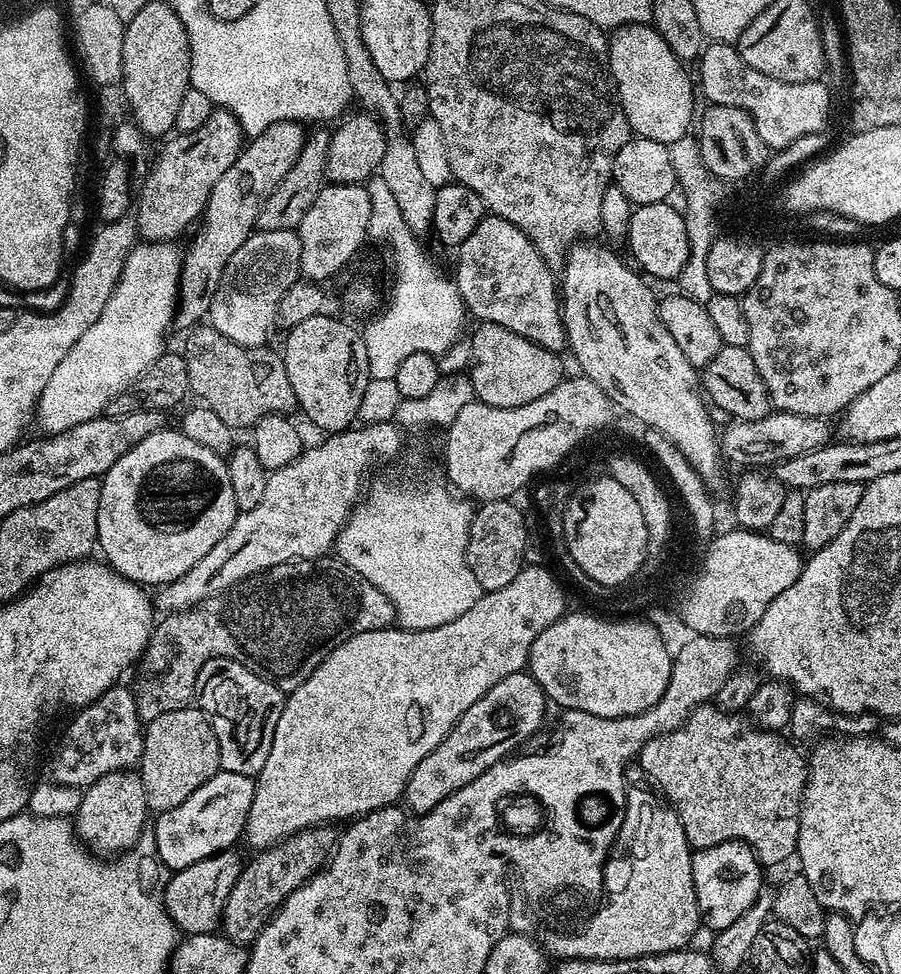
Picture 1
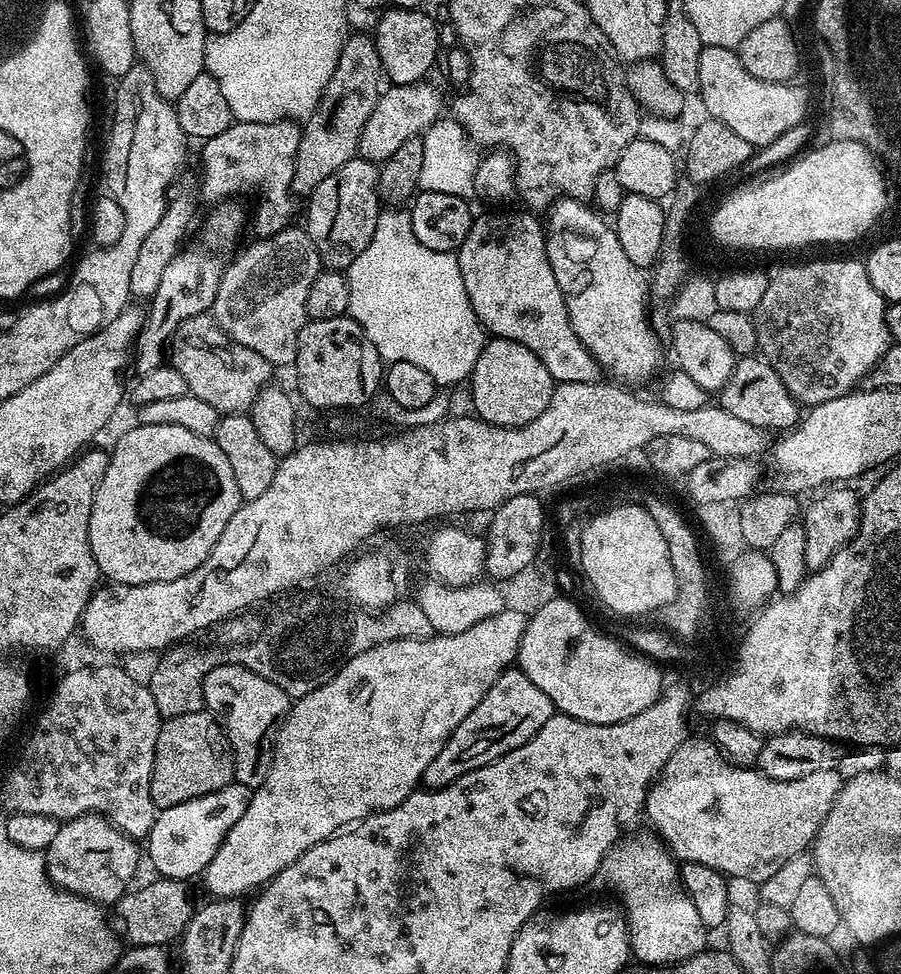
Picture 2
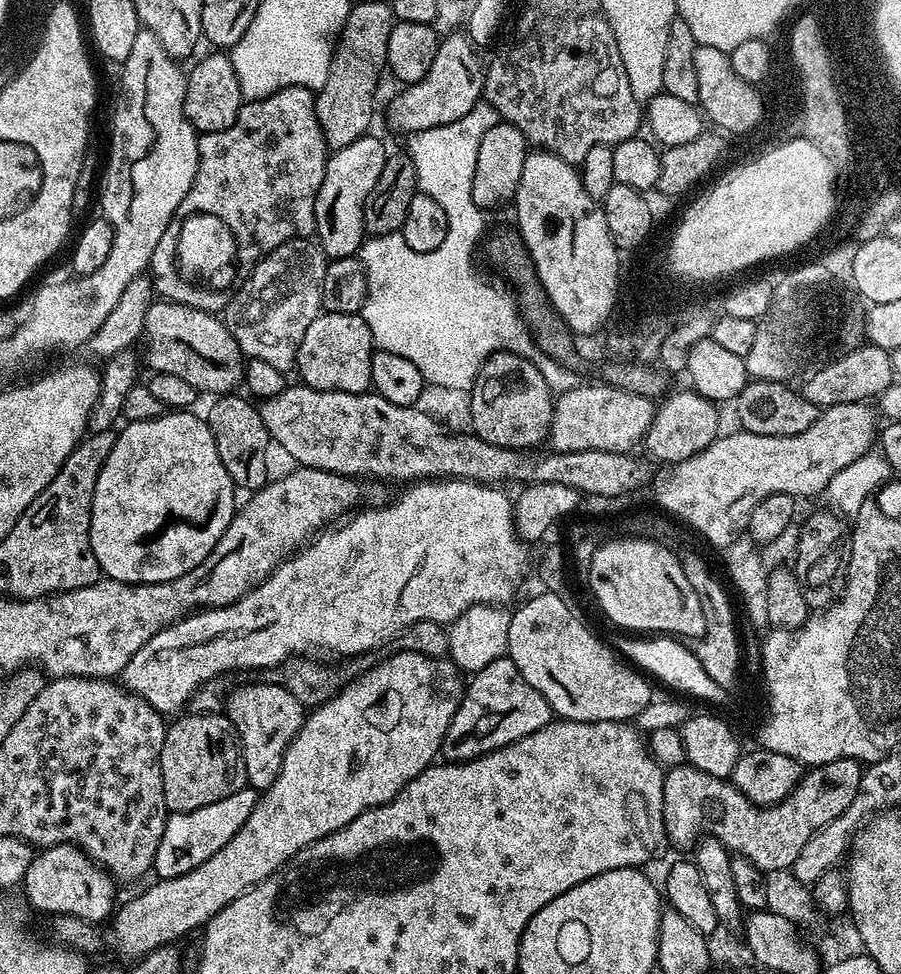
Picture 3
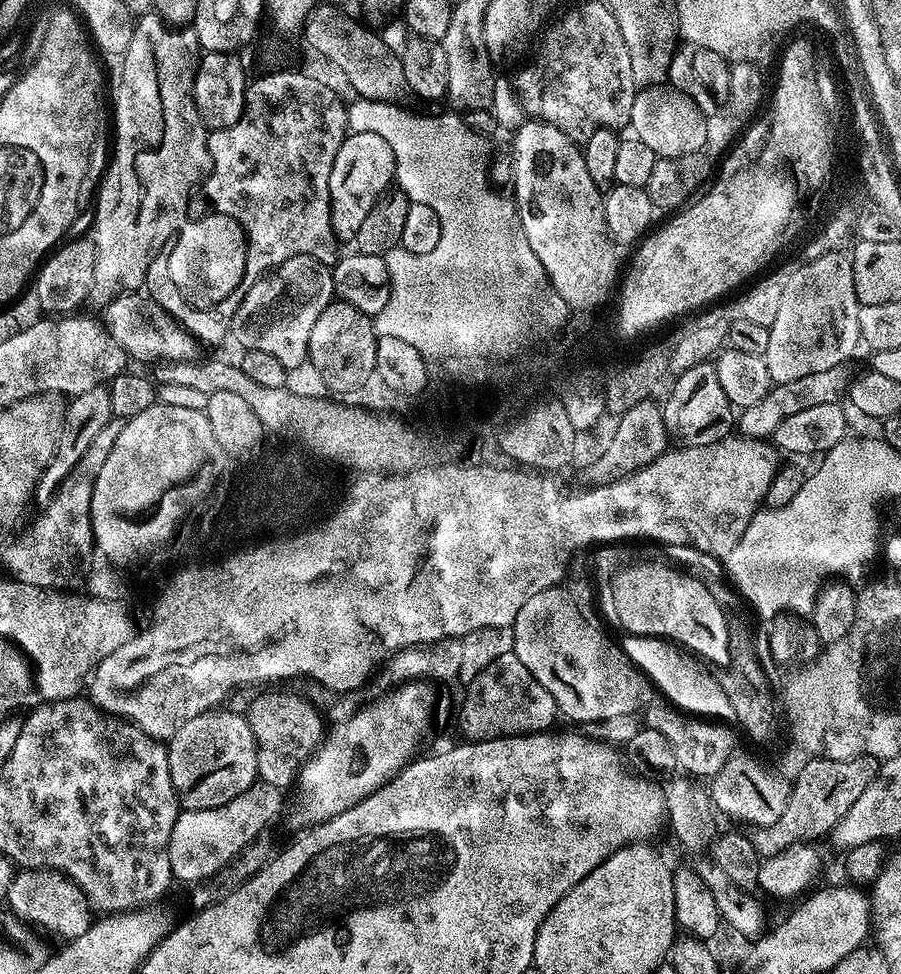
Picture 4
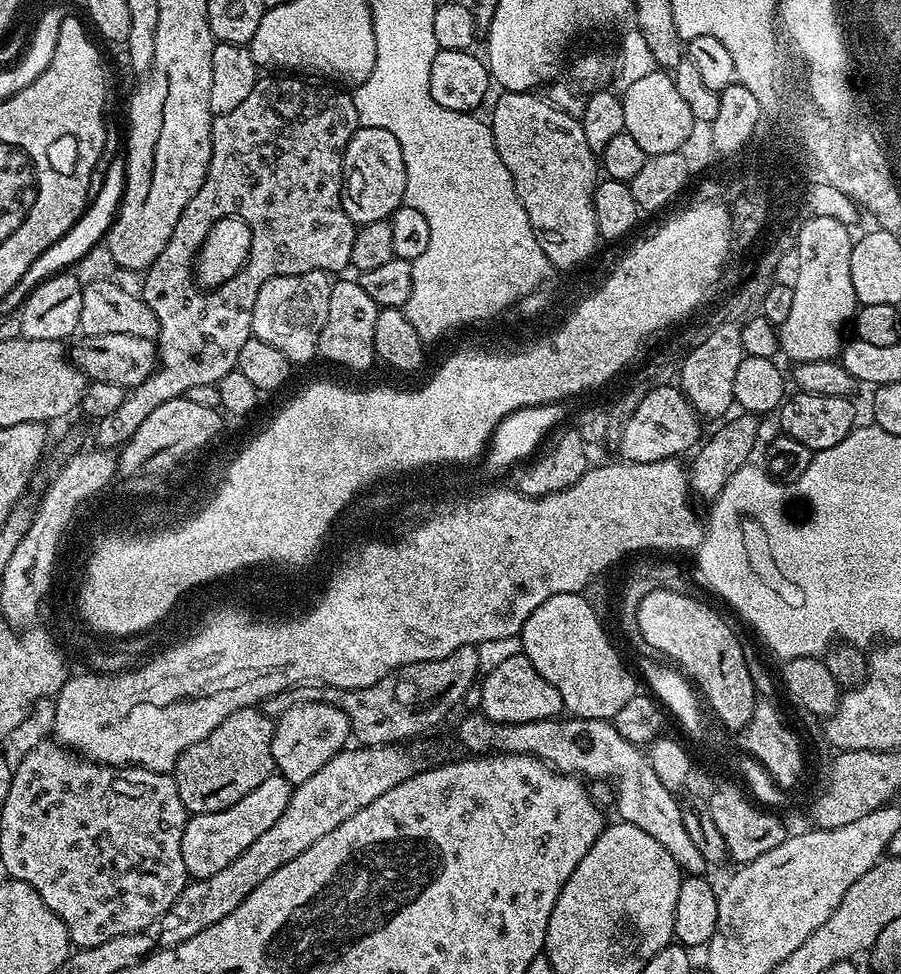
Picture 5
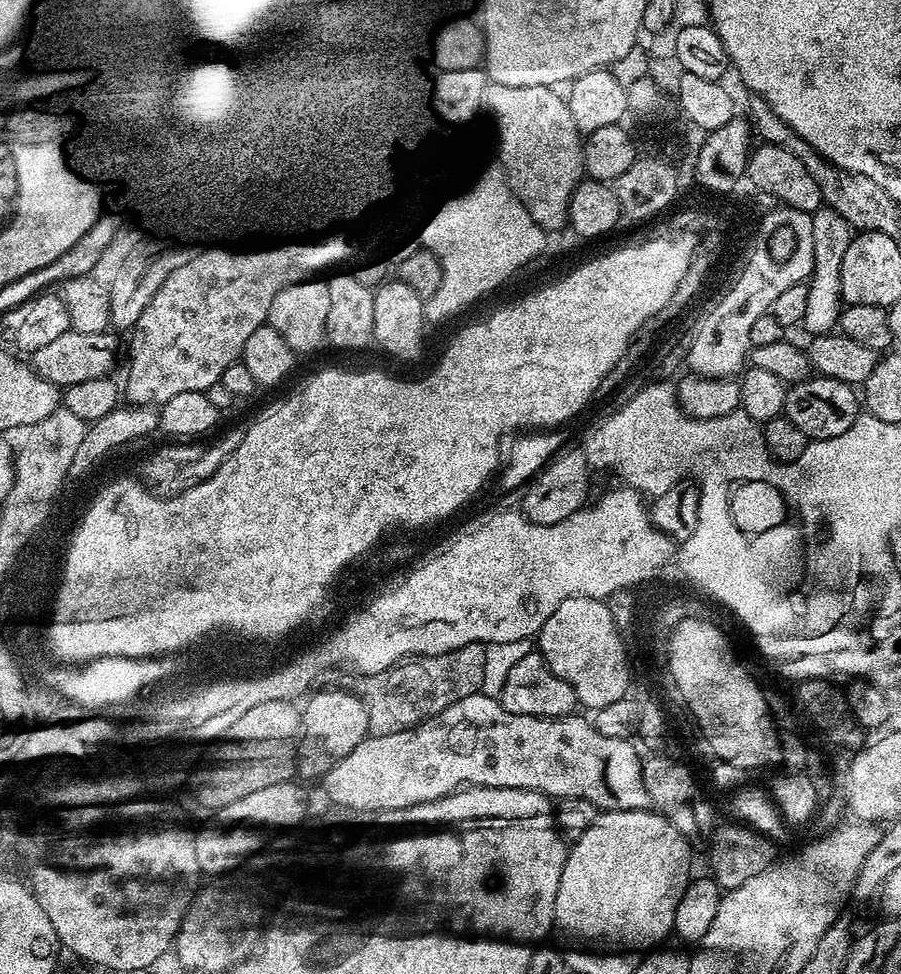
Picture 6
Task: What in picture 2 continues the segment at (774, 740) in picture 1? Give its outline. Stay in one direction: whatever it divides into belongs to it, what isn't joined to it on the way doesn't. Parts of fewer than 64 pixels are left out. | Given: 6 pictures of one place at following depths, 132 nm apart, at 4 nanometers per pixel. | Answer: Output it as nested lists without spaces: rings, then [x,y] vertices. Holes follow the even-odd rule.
[[[710,738],[682,741],[670,754],[666,766],[648,788],[643,815],[648,815],[657,836],[668,845],[669,852],[684,864],[701,864],[723,872],[725,877],[750,878],[761,884],[775,874],[794,854],[805,851],[816,834],[834,798],[840,793],[842,776],[835,767],[814,770],[796,780],[779,780],[762,774],[755,766],[737,764],[720,751]]]

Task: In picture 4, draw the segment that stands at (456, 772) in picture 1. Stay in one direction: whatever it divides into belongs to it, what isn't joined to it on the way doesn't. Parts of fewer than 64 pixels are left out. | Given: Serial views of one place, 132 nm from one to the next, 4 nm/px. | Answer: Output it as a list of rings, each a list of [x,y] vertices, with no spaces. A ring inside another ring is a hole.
[[[515,652],[502,654],[502,658],[490,662],[490,666],[467,685],[465,692],[468,693],[460,704],[460,732],[468,742],[544,733],[558,720],[558,709],[550,690],[522,666]]]

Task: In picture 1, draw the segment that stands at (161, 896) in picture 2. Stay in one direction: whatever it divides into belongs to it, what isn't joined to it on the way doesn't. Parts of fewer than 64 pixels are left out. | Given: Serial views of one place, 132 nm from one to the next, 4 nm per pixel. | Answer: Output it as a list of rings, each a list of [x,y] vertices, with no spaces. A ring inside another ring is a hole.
[[[236,850],[219,852],[210,858],[202,858],[202,862],[194,862],[194,866],[175,869],[167,877],[164,886],[164,908],[168,917],[176,923],[181,933],[197,936],[207,932],[216,932],[224,918],[224,903],[230,898],[230,890],[234,890],[234,882],[238,882],[242,859]]]

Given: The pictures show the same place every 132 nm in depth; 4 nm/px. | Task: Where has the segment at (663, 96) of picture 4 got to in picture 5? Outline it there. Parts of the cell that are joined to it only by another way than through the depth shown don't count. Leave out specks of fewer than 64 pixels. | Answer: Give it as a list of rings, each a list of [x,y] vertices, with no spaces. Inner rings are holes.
[[[664,70],[647,74],[621,95],[624,129],[649,156],[680,150],[695,122],[690,106],[679,94],[675,79]]]

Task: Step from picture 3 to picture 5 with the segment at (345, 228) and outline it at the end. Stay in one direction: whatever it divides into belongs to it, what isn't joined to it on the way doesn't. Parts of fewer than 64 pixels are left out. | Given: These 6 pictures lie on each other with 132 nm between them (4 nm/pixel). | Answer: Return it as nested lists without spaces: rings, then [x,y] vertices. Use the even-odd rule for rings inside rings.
[[[357,128],[344,151],[342,210],[357,226],[388,220],[404,204],[405,190],[406,162],[402,162],[398,138],[385,128]]]

